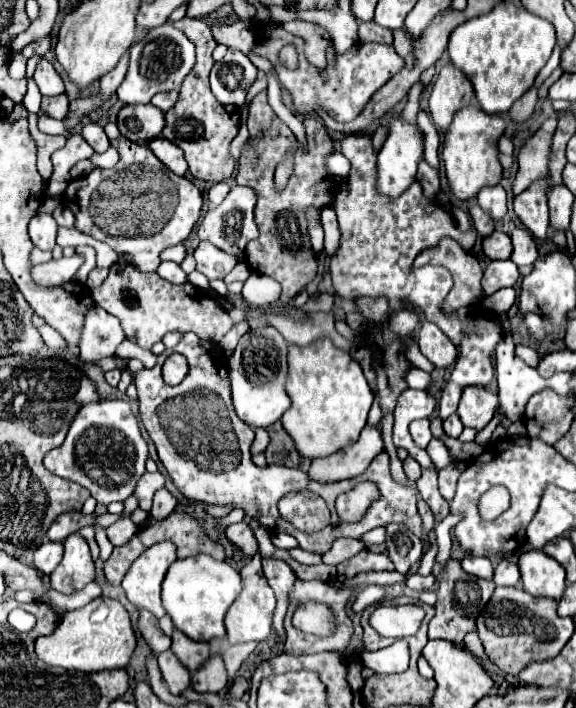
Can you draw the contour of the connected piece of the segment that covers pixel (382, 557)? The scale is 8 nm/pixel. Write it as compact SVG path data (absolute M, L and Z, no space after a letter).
M363 550L351 560L337 566L337 572L349 578L353 578L359 572L369 572L369 570L393 570L393 562L387 554L375 554L371 550Z

